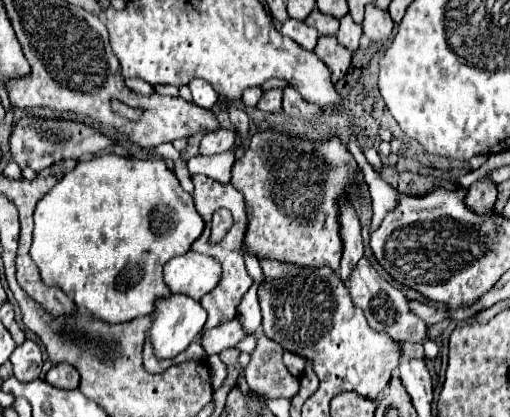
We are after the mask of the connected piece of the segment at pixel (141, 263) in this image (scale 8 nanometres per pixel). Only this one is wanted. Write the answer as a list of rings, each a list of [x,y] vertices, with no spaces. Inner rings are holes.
[[[104,154],[80,162],[36,204],[30,258],[36,262],[42,280],[60,286],[74,298],[78,308],[90,310],[94,318],[104,322],[122,324],[138,316],[154,314],[156,300],[170,296],[162,280],[162,268],[170,258],[186,254],[202,230],[204,220],[196,212],[192,196],[182,190],[176,174],[162,158],[140,160]],[[158,210],[168,210],[172,216],[172,226],[166,232],[154,232],[150,226],[150,216]]]

